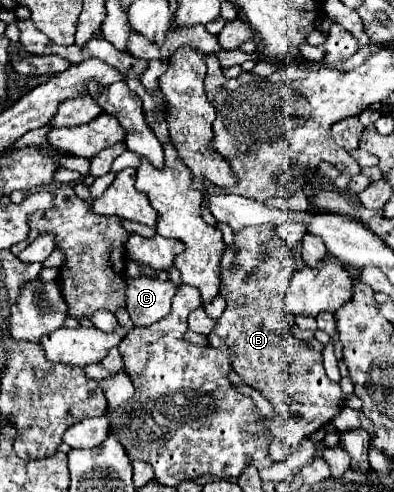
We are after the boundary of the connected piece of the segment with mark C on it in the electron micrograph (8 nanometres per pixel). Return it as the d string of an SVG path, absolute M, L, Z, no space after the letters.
M138 276L126 280L126 310L134 326L146 328L162 320L170 312L170 302L176 294L176 286L166 280Z

